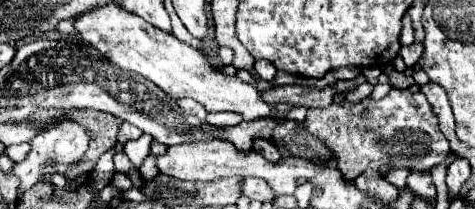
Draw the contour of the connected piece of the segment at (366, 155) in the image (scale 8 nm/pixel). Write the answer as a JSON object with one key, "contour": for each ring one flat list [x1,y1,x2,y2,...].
{"contour":[[392,89,380,101,366,97,358,105,342,101,342,105,312,107,306,113,304,127,328,145,334,153,334,167,340,169,348,181,354,181,368,167,378,169,384,163,430,171,434,165,442,163,450,151,448,139,438,129,438,117,426,97,408,89]]}

